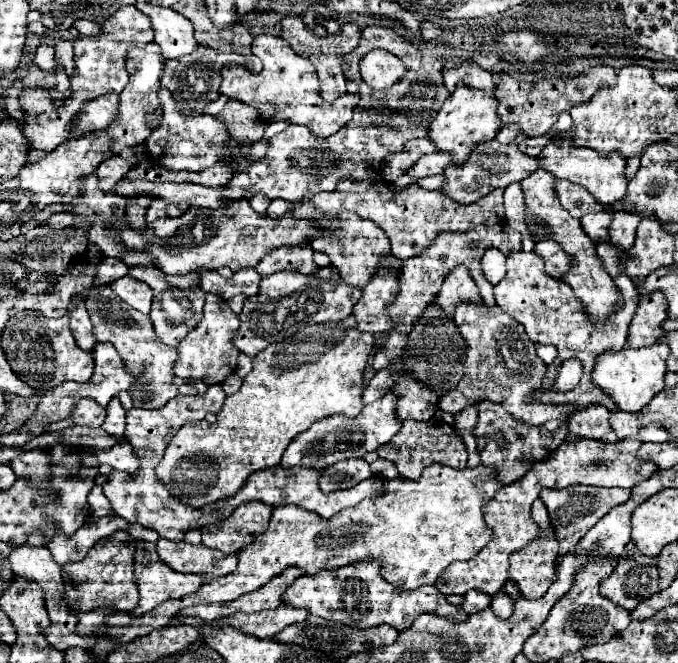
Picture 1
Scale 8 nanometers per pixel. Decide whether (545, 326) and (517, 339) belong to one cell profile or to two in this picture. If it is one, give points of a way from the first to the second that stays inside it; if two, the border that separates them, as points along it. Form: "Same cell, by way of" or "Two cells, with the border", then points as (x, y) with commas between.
Two cells, with the border (496, 305), (499, 305), (508, 315), (514, 316), (515, 320), (523, 324), (529, 340), (532, 340), (536, 345)

